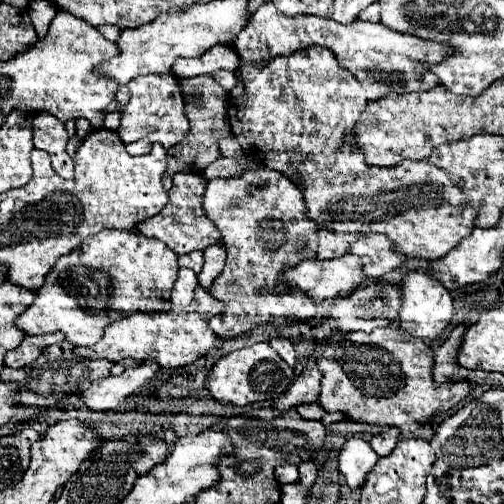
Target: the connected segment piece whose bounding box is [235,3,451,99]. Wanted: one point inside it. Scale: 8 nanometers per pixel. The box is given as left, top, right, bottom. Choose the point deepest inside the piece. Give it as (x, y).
(372, 52)

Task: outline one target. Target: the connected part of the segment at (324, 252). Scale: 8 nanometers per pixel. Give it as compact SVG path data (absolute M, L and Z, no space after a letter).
M319 229L317 237L319 237L317 259L333 259L347 253L349 243L357 239L357 233L331 233L327 229Z

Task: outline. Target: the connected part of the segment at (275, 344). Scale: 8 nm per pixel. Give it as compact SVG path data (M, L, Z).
M273 337L273 339L269 341L269 345L271 345L291 367L295 367L295 363L297 363L297 359L295 359L295 349L293 349L293 343L291 343L287 337Z

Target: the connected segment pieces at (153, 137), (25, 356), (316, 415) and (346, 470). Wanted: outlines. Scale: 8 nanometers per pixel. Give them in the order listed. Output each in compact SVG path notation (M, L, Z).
M139 75L129 81L131 99L121 111L121 125L117 129L117 135L123 143L131 143L135 139L147 137L151 143L163 143L165 149L173 147L175 143L183 141L189 131L189 119L183 111L183 99L181 99L181 87L177 87L177 79L173 75Z
M51 333L51 335L41 335L41 337L29 337L27 335L17 349L13 349L5 355L5 365L25 367L25 365L33 363L47 345L57 343L57 341L63 341L61 333Z
M303 403L301 407L297 407L297 411L299 411L299 415L303 419L317 419L323 425L331 425L333 423L333 417L329 413L325 413L319 403Z
M353 435L345 439L339 449L339 471L351 487L359 487L365 483L365 475L373 469L377 459L379 455L369 447L369 441Z

